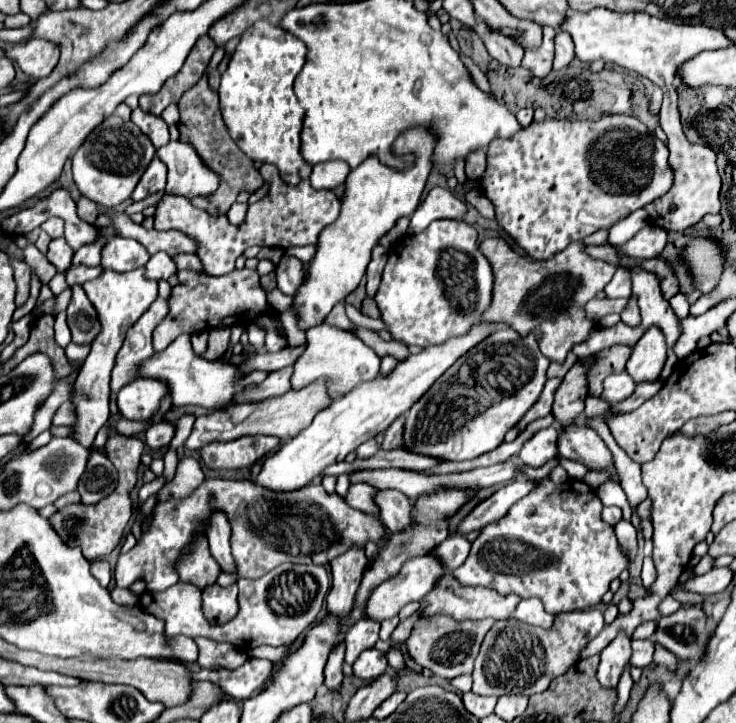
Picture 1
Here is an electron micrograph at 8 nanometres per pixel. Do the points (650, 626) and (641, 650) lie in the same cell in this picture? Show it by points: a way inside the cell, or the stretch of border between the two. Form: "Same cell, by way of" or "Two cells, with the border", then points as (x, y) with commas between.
Two cells, with the border (631, 638), (637, 640), (654, 638)

